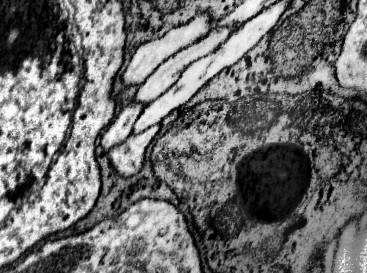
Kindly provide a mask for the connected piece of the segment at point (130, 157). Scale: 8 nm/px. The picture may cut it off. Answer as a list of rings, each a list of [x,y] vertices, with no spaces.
[[[150,126],[142,134],[132,134],[124,144],[114,146],[108,152],[110,164],[116,170],[116,174],[120,174],[122,178],[130,178],[142,170],[146,148],[150,146],[150,142],[158,134],[158,130],[160,130],[160,126]]]

